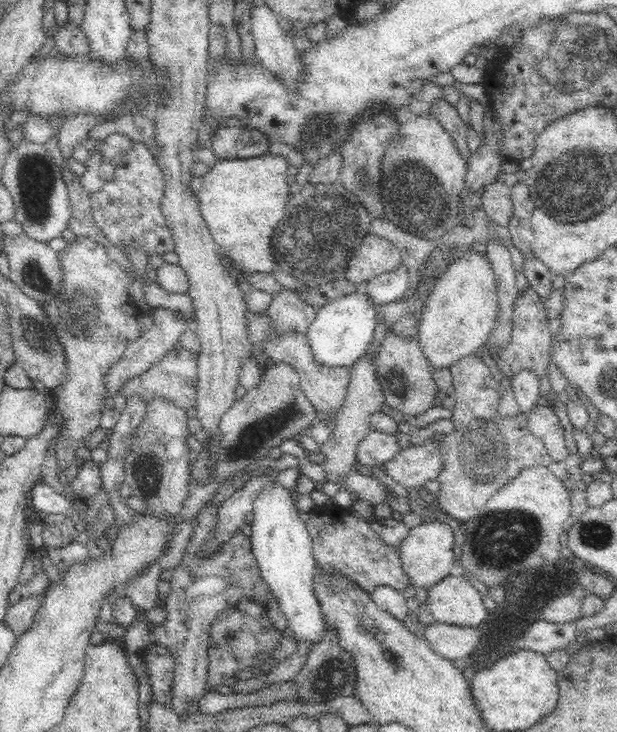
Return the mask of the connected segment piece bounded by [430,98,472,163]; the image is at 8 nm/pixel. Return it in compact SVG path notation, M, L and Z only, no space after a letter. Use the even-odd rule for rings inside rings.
M438 98L438 100L432 104L430 110L431 114L435 116L438 123L444 128L444 131L452 137L452 140L458 147L462 158L467 163L468 159L472 156L472 152L466 141L467 127L461 120L460 115L458 115L456 107L452 107L446 99Z

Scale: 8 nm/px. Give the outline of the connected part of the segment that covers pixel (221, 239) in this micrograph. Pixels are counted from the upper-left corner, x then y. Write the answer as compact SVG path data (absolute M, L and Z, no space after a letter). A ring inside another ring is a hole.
M264 154L252 158L218 159L216 164L203 175L202 185L196 193L199 213L204 217L219 249L247 272L272 274L274 268L277 268L273 257L272 238L276 235L278 222L285 217L286 203L292 196L286 181L290 171L292 167L284 156Z

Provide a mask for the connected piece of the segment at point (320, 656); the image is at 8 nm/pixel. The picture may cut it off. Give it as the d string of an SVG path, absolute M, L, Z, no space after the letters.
M329 630L325 632L320 642L311 646L307 655L307 661L300 672L295 676L295 679L290 680L292 683L296 683L294 701L298 701L298 703L304 701L325 703L338 697L355 694L356 669L354 669L354 657L348 651L340 648L336 633L329 632Z

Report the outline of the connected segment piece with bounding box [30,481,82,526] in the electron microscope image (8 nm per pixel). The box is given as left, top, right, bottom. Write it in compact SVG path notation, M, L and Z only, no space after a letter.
M37 481L30 490L32 504L36 511L48 514L65 514L78 526L82 522L80 512L70 505L70 501L63 494L56 493L52 487L43 481Z

